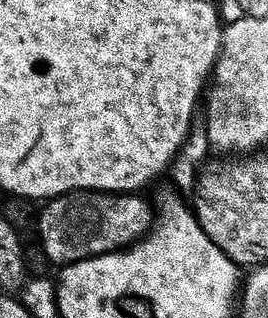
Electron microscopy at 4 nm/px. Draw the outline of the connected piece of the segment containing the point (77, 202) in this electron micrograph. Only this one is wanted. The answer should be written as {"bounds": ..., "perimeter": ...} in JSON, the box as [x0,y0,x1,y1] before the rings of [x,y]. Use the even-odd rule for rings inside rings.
{"bounds":[38,192,156,266],"perimeter":[[[71,192],[69,196],[55,196],[45,205],[38,220],[38,232],[42,235],[42,248],[46,256],[57,266],[91,260],[94,256],[107,256],[110,252],[123,251],[150,235],[156,224],[156,212],[138,194],[107,194],[105,192]]]}

